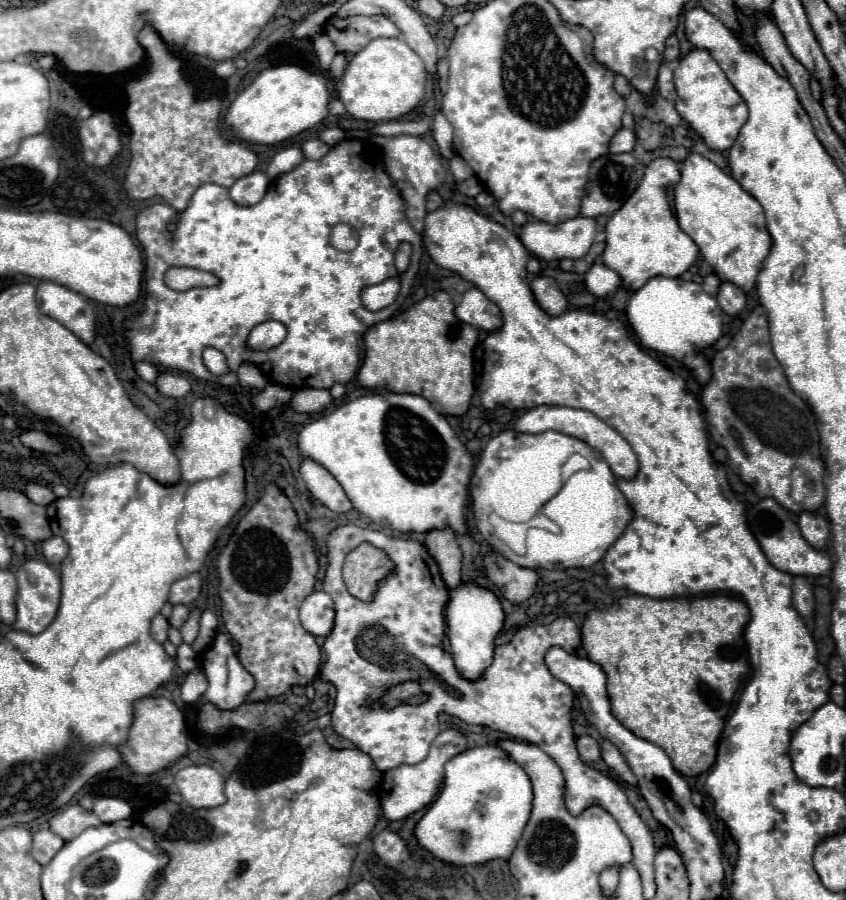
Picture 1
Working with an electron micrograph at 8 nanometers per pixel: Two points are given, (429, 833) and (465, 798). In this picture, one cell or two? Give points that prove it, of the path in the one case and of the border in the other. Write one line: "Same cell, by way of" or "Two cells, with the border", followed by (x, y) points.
Same cell, by way of (440, 809)

